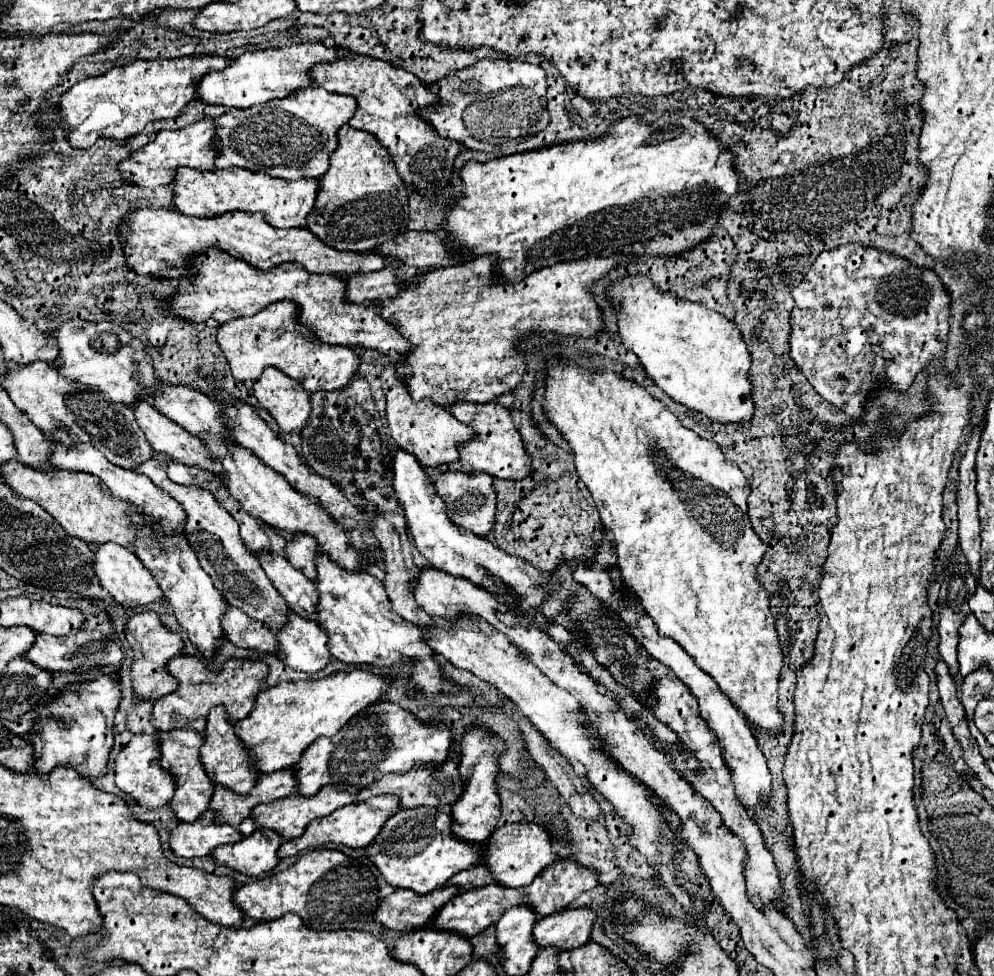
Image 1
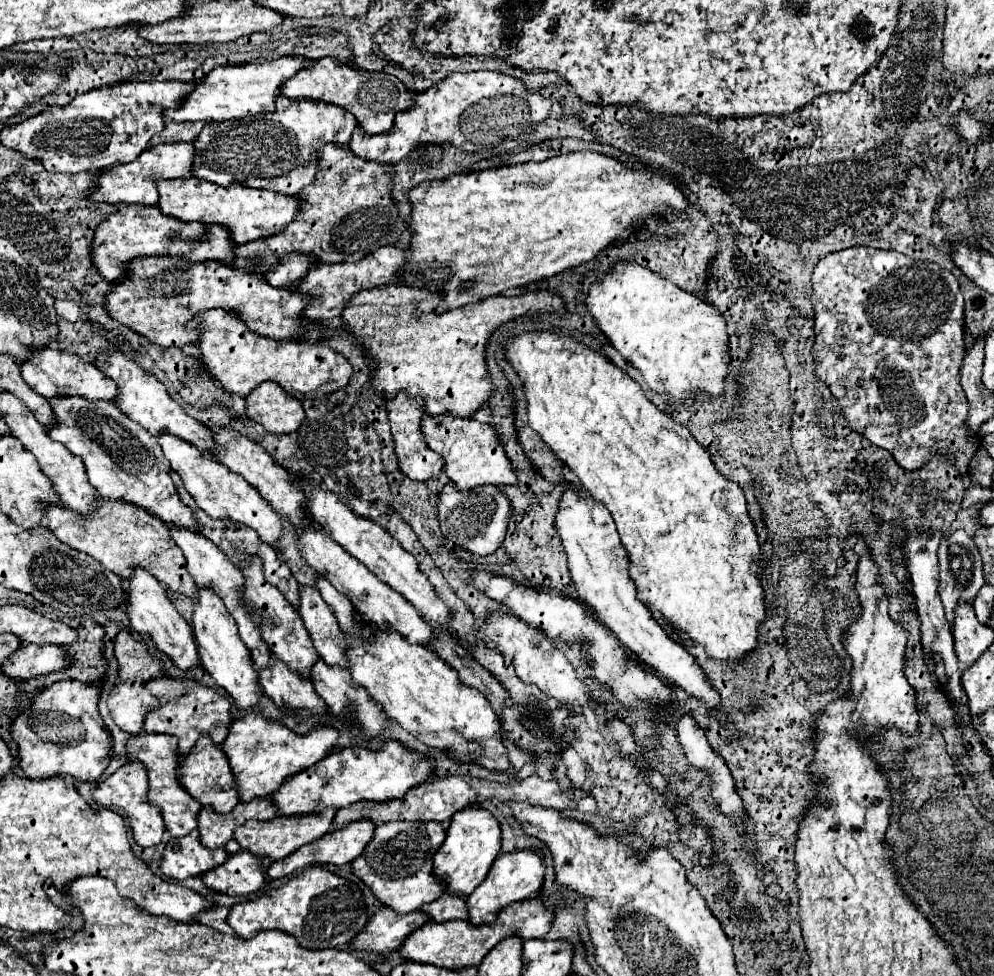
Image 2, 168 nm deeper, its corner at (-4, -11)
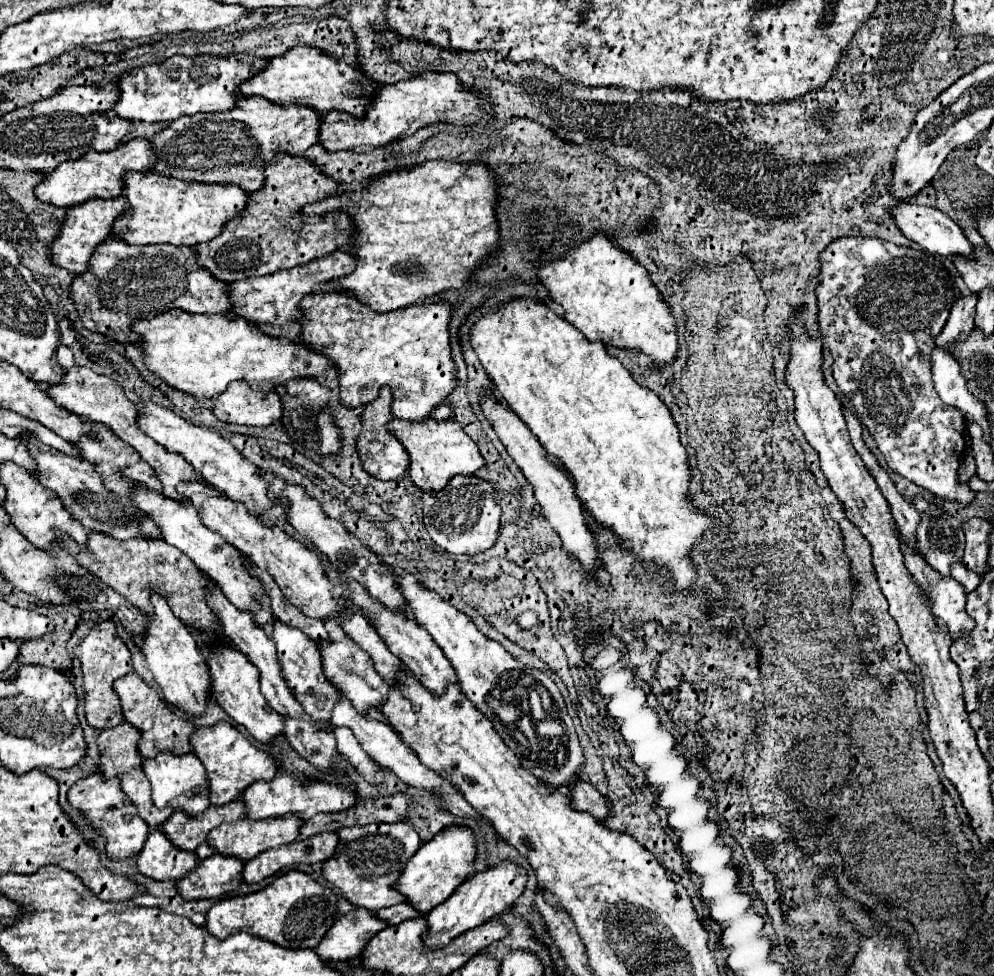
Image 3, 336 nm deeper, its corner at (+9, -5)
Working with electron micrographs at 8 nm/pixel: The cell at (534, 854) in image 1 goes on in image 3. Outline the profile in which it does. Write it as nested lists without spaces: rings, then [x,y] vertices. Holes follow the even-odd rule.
[[[510,860],[500,862],[494,868],[488,868],[486,872],[474,874],[444,904],[436,906],[428,914],[428,918],[426,918],[428,930],[422,936],[424,944],[428,948],[444,948],[456,936],[488,922],[494,916],[500,916],[506,908],[510,908],[518,900],[518,896],[524,892],[524,886],[526,886],[526,870]]]

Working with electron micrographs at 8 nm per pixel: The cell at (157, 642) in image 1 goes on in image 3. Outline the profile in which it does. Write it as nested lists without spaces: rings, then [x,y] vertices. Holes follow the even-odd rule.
[[[98,622],[86,638],[82,638],[74,648],[76,658],[82,664],[82,680],[84,680],[84,714],[92,728],[106,730],[112,726],[118,726],[124,722],[124,716],[120,712],[120,700],[116,700],[116,692],[112,692],[112,682],[116,678],[126,676],[132,672],[132,656],[126,648],[126,644],[116,634],[114,622]]]

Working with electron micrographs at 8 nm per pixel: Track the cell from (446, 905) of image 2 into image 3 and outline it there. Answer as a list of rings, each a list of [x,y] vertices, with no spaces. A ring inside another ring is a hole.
[[[402,902],[402,904],[390,906],[390,908],[382,908],[382,910],[378,910],[376,916],[378,916],[380,920],[384,920],[388,926],[396,926],[396,924],[400,924],[400,922],[404,922],[404,920],[410,920],[410,918],[420,916],[420,912],[416,912],[410,904]]]

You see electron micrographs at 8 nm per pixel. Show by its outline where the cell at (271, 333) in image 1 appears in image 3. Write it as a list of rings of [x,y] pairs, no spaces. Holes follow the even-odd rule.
[[[168,310],[152,320],[134,322],[132,330],[140,336],[138,346],[142,348],[146,368],[152,374],[156,374],[160,380],[164,380],[170,388],[176,388],[180,392],[198,398],[216,398],[234,380],[242,380],[254,390],[272,392],[276,384],[284,384],[284,380],[320,376],[330,366],[330,360],[326,356],[318,356],[304,344],[292,344],[284,338],[270,338],[262,334],[258,326],[250,326],[246,320],[218,316],[218,314],[208,316],[208,314],[188,314],[180,310]]]

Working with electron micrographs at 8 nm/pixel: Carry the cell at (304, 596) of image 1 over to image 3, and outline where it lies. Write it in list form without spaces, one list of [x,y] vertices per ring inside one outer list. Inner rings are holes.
[[[324,620],[324,626],[328,628],[328,632],[332,634],[330,644],[322,644],[320,646],[320,654],[322,654],[322,664],[324,664],[324,674],[326,678],[336,686],[336,690],[340,690],[350,702],[352,706],[362,714],[368,716],[372,710],[380,712],[382,706],[388,700],[388,690],[390,686],[378,676],[378,672],[374,670],[374,664],[370,660],[370,656],[354,642],[350,640],[344,630],[340,628],[340,624],[336,620]]]

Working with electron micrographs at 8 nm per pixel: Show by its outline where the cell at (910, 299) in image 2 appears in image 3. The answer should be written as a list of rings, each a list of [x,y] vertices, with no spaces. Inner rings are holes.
[[[838,238],[834,240],[824,252],[822,252],[822,282],[818,284],[816,288],[816,296],[818,296],[818,322],[820,322],[820,332],[822,332],[822,340],[824,344],[830,348],[832,352],[832,358],[834,358],[834,364],[832,364],[832,370],[834,370],[834,380],[836,384],[840,386],[840,390],[844,392],[844,396],[852,402],[854,410],[856,410],[856,416],[868,426],[872,438],[876,440],[876,446],[878,450],[884,454],[888,466],[898,472],[900,476],[904,476],[906,480],[910,482],[916,482],[918,486],[926,488],[928,492],[932,492],[938,500],[952,500],[952,502],[960,502],[962,506],[968,506],[976,500],[976,494],[970,490],[968,484],[960,482],[958,480],[958,466],[960,466],[960,460],[964,458],[966,454],[966,442],[964,442],[964,416],[960,416],[960,412],[956,412],[956,408],[948,408],[948,404],[944,404],[938,396],[936,396],[936,390],[934,390],[934,384],[932,384],[932,372],[930,372],[930,360],[928,360],[928,354],[932,352],[932,346],[934,344],[934,338],[942,332],[944,328],[944,322],[948,320],[948,314],[950,314],[950,308],[956,300],[956,294],[954,294],[954,284],[950,280],[950,274],[948,270],[944,268],[944,264],[940,262],[940,258],[924,252],[924,250],[916,250],[916,248],[902,248],[902,246],[896,246],[892,242],[882,242],[878,238]]]

